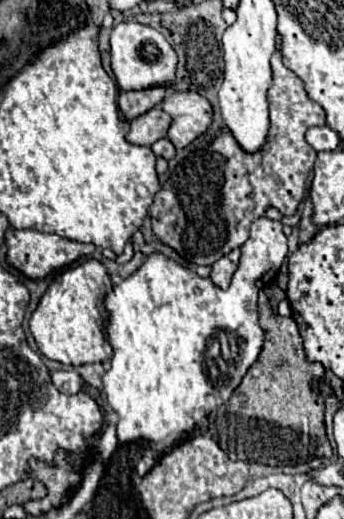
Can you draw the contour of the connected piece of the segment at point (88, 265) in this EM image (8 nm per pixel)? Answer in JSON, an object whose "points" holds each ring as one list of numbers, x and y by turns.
{"points":[[87,259,75,269,57,275,29,321,39,351,47,359,73,367,111,359,113,349,105,339,105,317,101,311,101,299,107,291,111,291,111,279,105,265,97,259]]}

